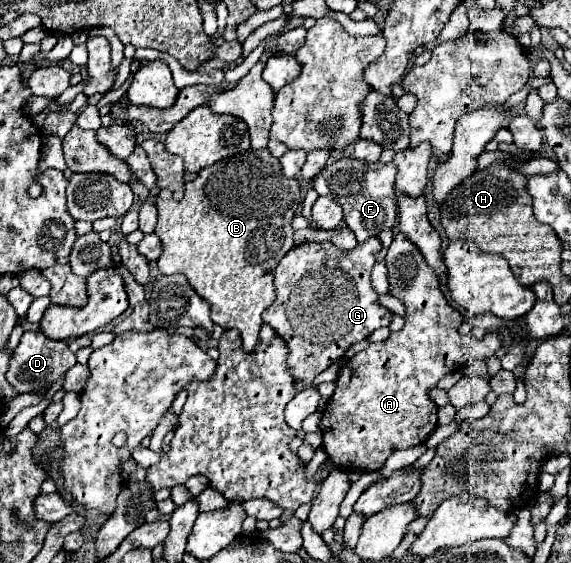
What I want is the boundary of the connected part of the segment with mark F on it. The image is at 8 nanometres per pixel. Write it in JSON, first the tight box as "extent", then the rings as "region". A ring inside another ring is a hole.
{"extent":[313,157,397,243],"region":[[[341,157],[341,159],[335,159],[319,173],[319,177],[313,181],[313,189],[319,195],[335,199],[343,207],[347,227],[355,233],[357,241],[361,243],[369,237],[377,237],[379,231],[393,229],[397,221],[397,201],[393,191],[395,175],[397,175],[397,169],[393,163],[387,163],[387,165],[381,163],[381,169],[379,169],[379,165],[363,165],[363,161]],[[345,187],[361,187],[361,189],[349,193],[345,191]]]}

